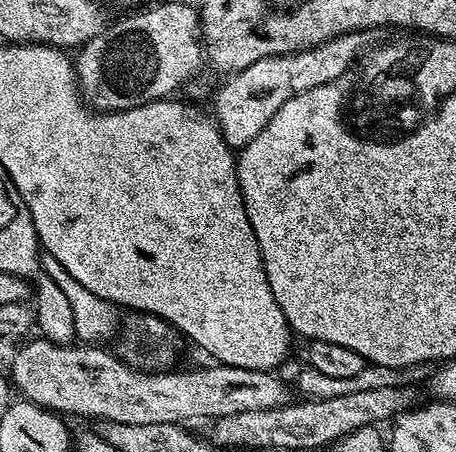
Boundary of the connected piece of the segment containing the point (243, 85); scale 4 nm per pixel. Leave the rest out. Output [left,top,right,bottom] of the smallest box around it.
[211,31,371,149]

